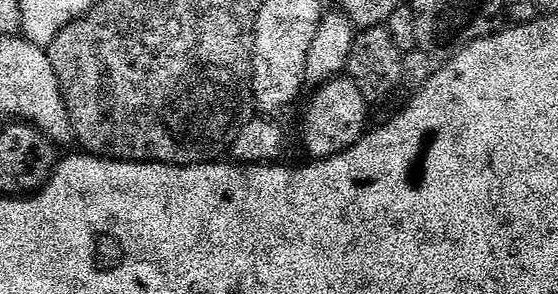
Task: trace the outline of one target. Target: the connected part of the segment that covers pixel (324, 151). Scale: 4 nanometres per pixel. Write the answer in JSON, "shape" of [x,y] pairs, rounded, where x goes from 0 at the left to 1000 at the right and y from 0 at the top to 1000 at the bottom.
{"shape":[[[593,269],[563,313],[543,391],[543,500],[559,544],[588,541],[622,514],[651,469],[661,432],[661,354],[629,269]]]}

